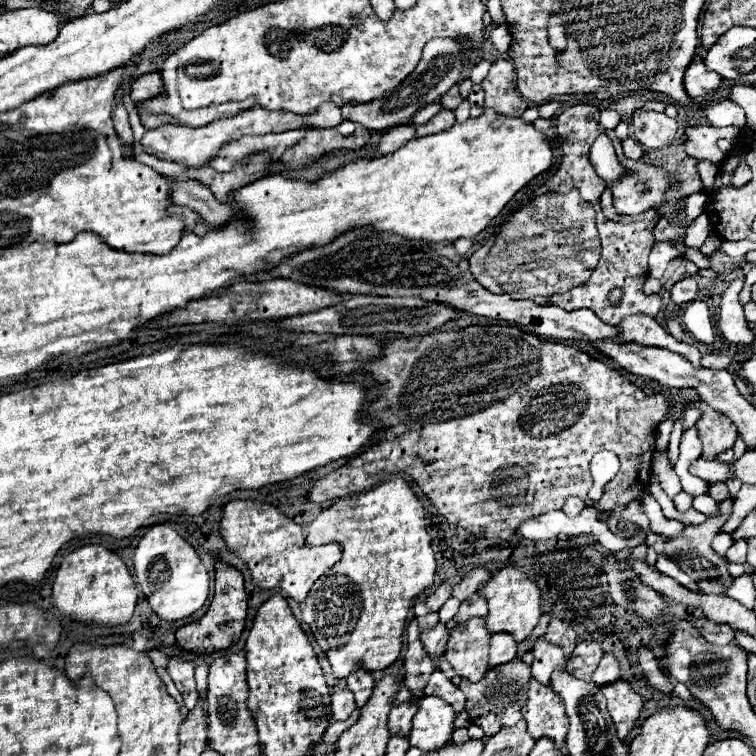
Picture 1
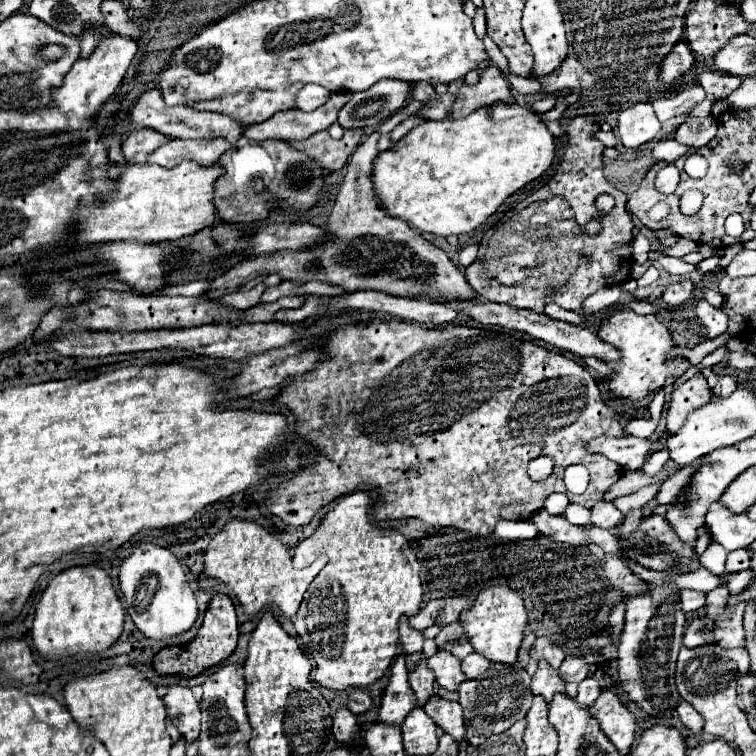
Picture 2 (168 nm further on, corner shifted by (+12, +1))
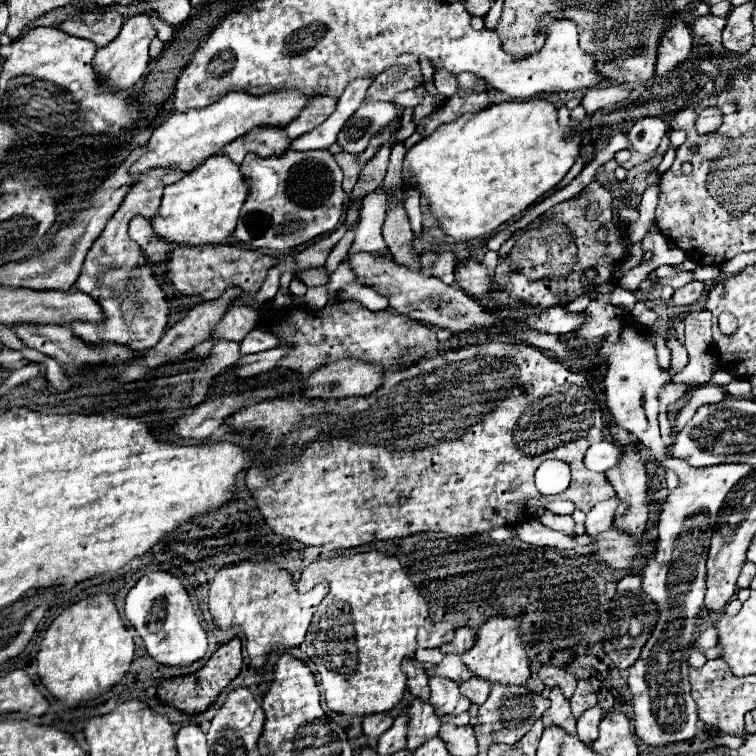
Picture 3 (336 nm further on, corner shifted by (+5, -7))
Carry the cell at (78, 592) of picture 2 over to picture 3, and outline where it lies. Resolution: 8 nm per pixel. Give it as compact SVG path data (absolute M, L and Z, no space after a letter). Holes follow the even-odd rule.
M97 594L67 606L51 622L37 652L37 674L57 700L77 706L115 686L129 670L133 654L133 634L123 626L113 596Z

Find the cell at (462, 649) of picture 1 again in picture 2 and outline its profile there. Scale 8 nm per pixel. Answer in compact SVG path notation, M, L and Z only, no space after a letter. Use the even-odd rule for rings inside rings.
M438 650L426 664L434 672L436 682L448 692L458 692L458 686L466 680L464 672L460 670L460 660L446 650Z

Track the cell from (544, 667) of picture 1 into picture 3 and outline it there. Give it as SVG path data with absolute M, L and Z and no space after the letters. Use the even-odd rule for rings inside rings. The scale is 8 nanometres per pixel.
M551 688L549 700L551 700L551 706L549 706L549 710L541 716L541 722L543 722L543 724L559 724L561 728L565 728L565 732L575 734L575 718L573 718L573 714L571 714L569 700L561 694L559 688Z

